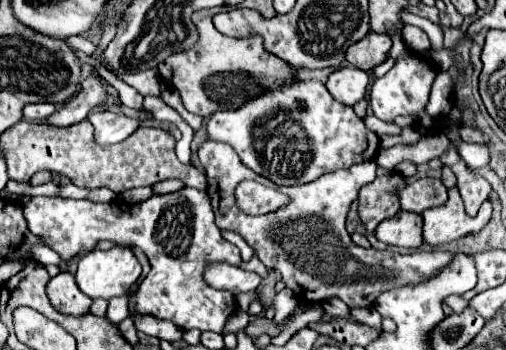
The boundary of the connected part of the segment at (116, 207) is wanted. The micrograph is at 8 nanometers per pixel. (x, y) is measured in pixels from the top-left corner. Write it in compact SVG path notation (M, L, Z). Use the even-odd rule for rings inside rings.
M185 187L177 193L157 195L125 209L121 209L119 201L96 203L87 199L31 197L29 203L21 205L21 211L29 231L59 253L63 261L71 261L77 253L93 251L97 243L105 239L123 247L139 247L151 259L151 271L137 291L137 313L167 319L181 329L197 327L201 331L221 333L227 319L237 309L231 291L217 291L203 279L207 263L241 263L239 249L221 237L219 227L215 225L211 199L205 191ZM77 217L85 219L77 221Z

